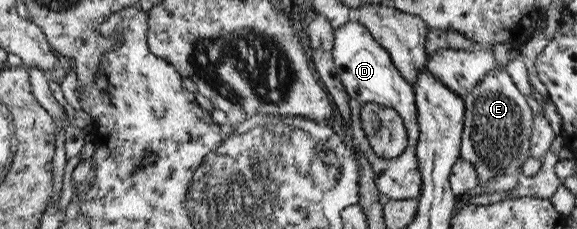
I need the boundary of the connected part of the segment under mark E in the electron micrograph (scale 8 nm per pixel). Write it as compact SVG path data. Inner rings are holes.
M504 44L492 47L490 51L497 67L488 72L463 99L465 110L459 147L459 157L471 163L480 186L492 177L519 171L530 156L529 137L533 122L533 114L524 96L504 68L518 56L518 49Z

